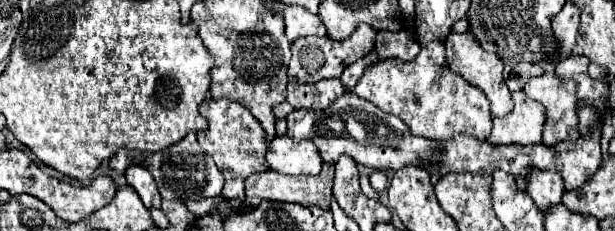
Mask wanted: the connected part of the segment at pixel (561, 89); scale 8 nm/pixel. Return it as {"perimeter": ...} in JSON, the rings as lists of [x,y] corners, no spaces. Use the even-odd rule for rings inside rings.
{"perimeter":[[[546,70],[544,76],[532,78],[524,86],[524,94],[528,98],[538,100],[546,110],[546,124],[542,142],[554,146],[562,140],[576,140],[578,138],[578,114],[576,114],[576,84],[574,80],[560,80],[552,72]]]}

